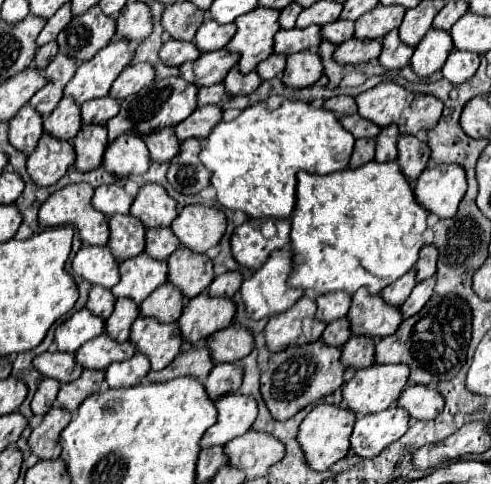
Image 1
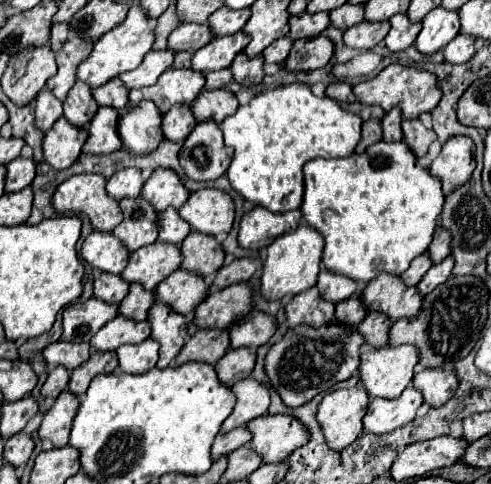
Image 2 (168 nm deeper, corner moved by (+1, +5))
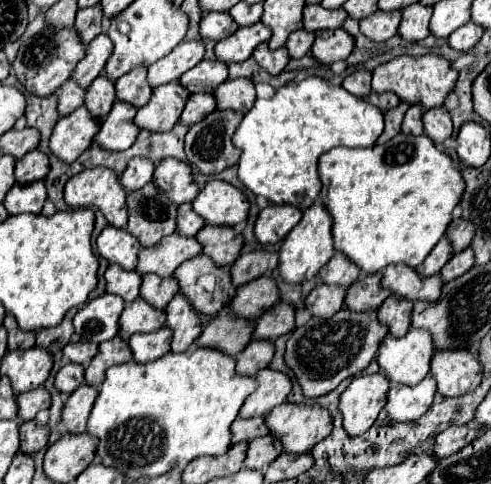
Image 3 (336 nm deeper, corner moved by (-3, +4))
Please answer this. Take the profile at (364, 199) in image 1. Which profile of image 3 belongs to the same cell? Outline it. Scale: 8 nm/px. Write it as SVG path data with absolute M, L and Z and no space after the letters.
M397 133L391 141L387 141L385 145L371 145L371 147L337 147L331 149L327 153L321 155L319 161L319 177L323 183L321 189L321 201L323 205L329 209L329 213L333 215L333 239L335 239L335 251L343 251L355 265L359 265L361 273L369 275L369 273L377 273L381 269L385 269L387 265L395 265L395 263L405 263L411 267L417 267L419 263L425 261L425 257L431 253L431 249L437 245L437 241L445 235L447 225L451 223L451 213L455 209L455 205L461 201L461 193L465 189L465 181L461 177L461 171L453 165L453 159L443 153L441 149L437 149L437 145L423 133L419 137L415 135L405 135L405 133Z

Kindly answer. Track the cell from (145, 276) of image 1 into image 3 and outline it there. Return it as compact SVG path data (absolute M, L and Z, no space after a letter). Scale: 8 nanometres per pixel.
M173 233L169 237L163 237L157 245L141 249L137 271L141 275L157 273L159 277L171 277L183 261L199 255L201 251L201 243L195 237Z

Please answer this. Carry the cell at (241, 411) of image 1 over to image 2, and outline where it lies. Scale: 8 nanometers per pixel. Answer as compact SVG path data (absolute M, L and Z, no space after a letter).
M253 378L241 380L231 386L231 392L235 394L237 402L235 402L231 416L223 422L221 432L229 432L233 428L245 426L247 422L267 414L269 390L263 384L259 384L257 380L253 380Z

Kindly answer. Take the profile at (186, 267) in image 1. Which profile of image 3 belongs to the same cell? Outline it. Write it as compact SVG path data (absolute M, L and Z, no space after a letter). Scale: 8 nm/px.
M205 225L197 233L197 239L203 245L203 253L221 267L233 265L243 247L243 235L227 225Z

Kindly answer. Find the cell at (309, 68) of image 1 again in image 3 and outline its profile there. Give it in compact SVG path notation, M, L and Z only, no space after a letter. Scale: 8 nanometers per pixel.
M327 29L317 33L313 43L313 57L325 65L347 59L355 47L355 39L345 29Z

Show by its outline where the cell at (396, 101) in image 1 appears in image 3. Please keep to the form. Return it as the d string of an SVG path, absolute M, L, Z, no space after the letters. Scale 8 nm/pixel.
M401 55L395 57L379 67L373 69L373 91L385 93L393 91L401 97L401 101L409 103L421 103L423 107L441 107L445 103L445 97L451 93L459 77L459 71L451 67L451 61L447 61L441 55L421 55L421 57L411 57L411 55Z

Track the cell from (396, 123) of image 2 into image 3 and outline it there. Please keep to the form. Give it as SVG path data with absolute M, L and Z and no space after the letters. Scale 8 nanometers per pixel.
M411 105L405 119L403 119L403 125L401 125L401 131L405 135L421 135L423 133L423 107L421 105Z

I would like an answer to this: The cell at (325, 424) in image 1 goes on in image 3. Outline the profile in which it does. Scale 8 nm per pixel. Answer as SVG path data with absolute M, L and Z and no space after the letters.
M379 373L361 375L343 391L339 411L343 413L343 427L351 437L365 433L385 405L389 381Z

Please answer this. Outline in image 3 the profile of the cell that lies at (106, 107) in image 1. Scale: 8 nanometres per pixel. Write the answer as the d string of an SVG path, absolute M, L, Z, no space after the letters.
M137 67L115 81L117 99L143 107L151 99L151 87L147 83L147 67Z

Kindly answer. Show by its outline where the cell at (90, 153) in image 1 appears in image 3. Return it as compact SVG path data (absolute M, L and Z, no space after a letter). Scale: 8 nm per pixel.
M115 101L113 109L109 111L107 119L103 121L99 133L95 135L95 141L107 151L129 149L139 135L139 129L133 123L135 113L137 113L137 109L133 105L123 103L123 101Z

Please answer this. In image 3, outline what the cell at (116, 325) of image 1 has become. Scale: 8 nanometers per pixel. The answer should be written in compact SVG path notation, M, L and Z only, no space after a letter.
M151 273L145 275L141 283L141 297L151 305L155 305L157 309L165 309L177 291L179 285L175 277L157 277Z

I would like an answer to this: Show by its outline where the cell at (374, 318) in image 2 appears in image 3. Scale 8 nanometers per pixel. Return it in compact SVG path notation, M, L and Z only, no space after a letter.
M389 295L379 307L379 319L381 323L389 325L391 335L403 337L411 329L411 311L413 311L413 301Z

